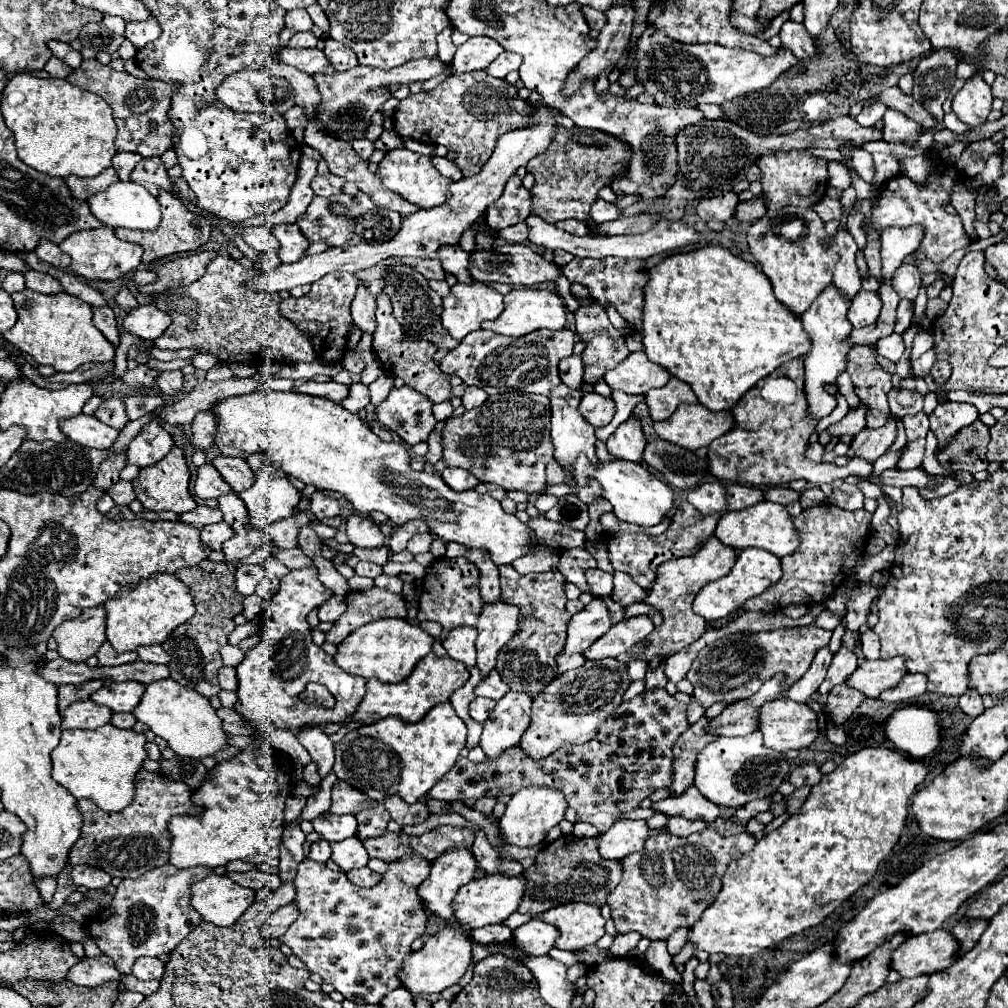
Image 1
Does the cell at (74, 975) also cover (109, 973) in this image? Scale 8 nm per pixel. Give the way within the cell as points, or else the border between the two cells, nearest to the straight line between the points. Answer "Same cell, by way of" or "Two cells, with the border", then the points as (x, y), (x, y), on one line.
Same cell, by way of (97, 975)

